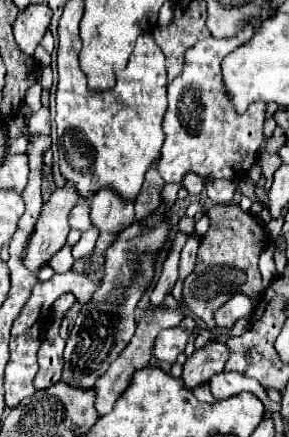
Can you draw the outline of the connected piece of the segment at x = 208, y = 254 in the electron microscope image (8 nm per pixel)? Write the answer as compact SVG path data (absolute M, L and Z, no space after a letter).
M216 205L206 213L210 215L210 229L202 237L194 271L184 279L182 305L212 329L212 313L232 295L244 293L254 303L260 301L264 287L260 283L258 257L270 243L270 237L264 221L250 211L244 211L240 205Z

